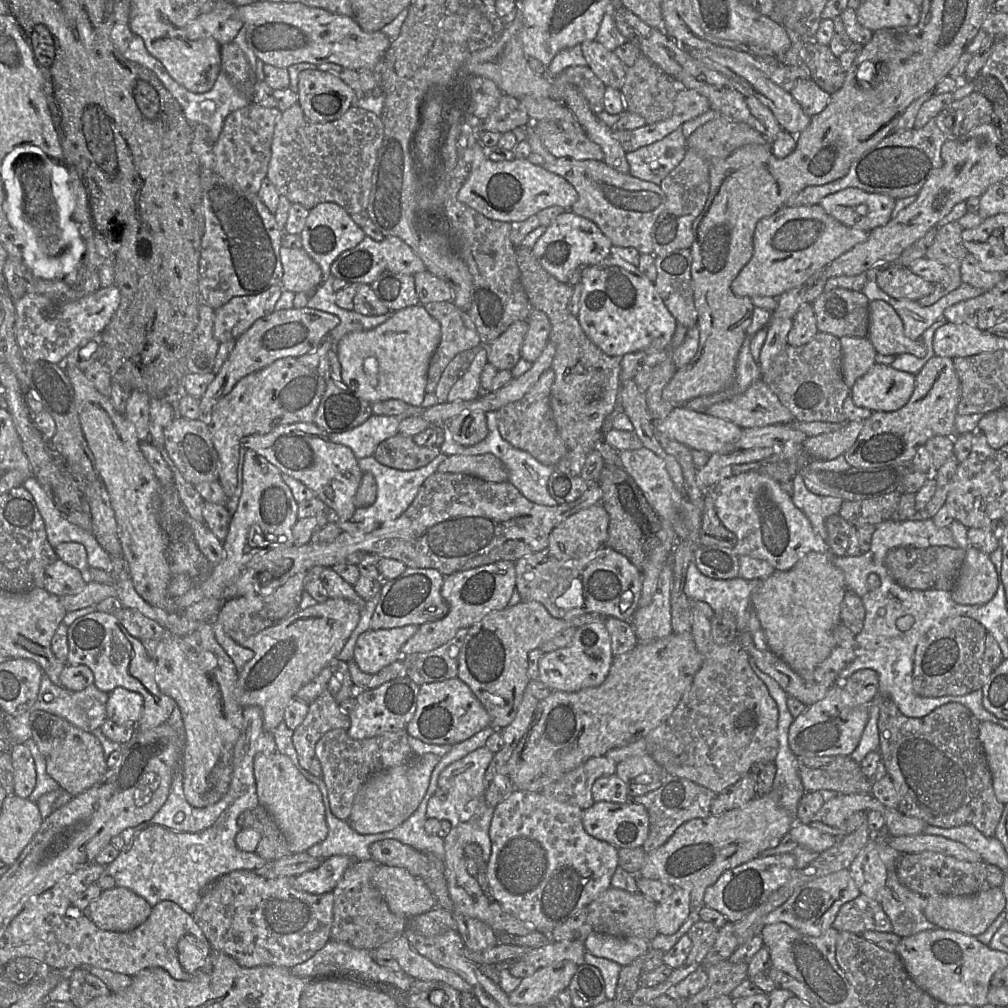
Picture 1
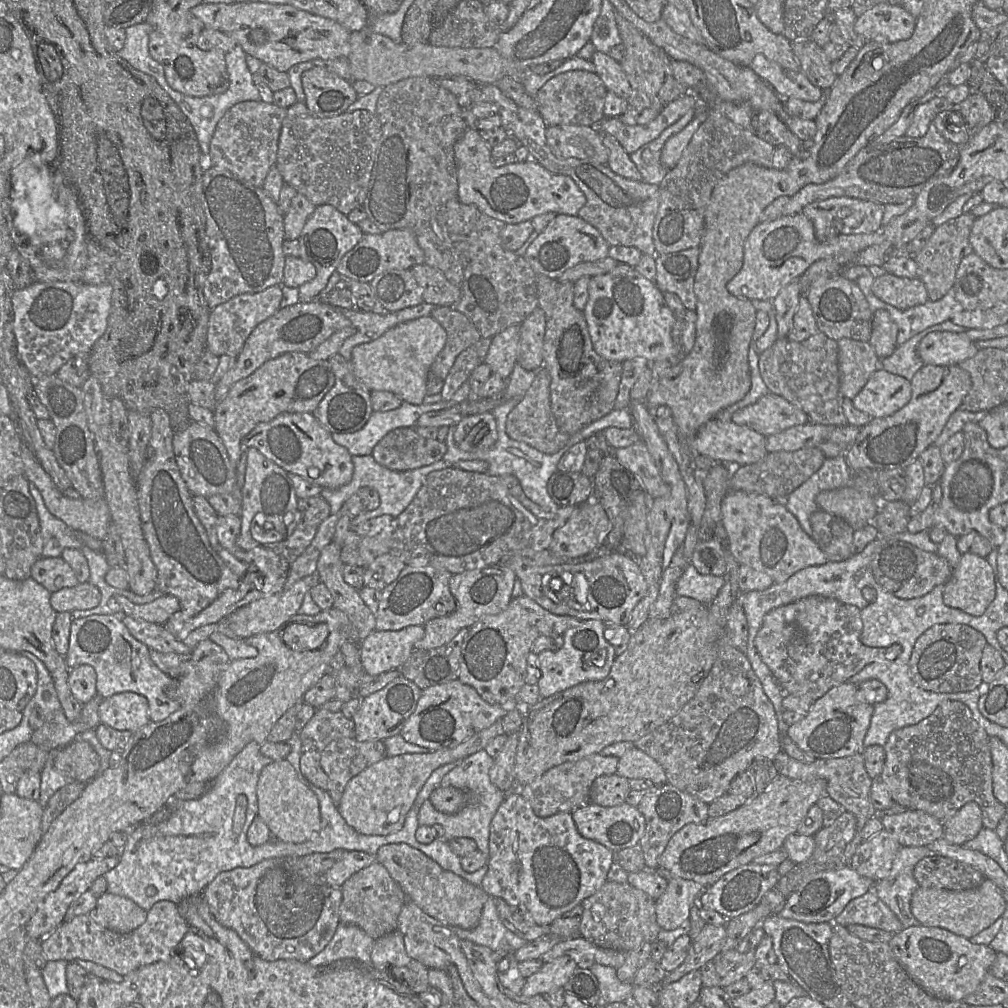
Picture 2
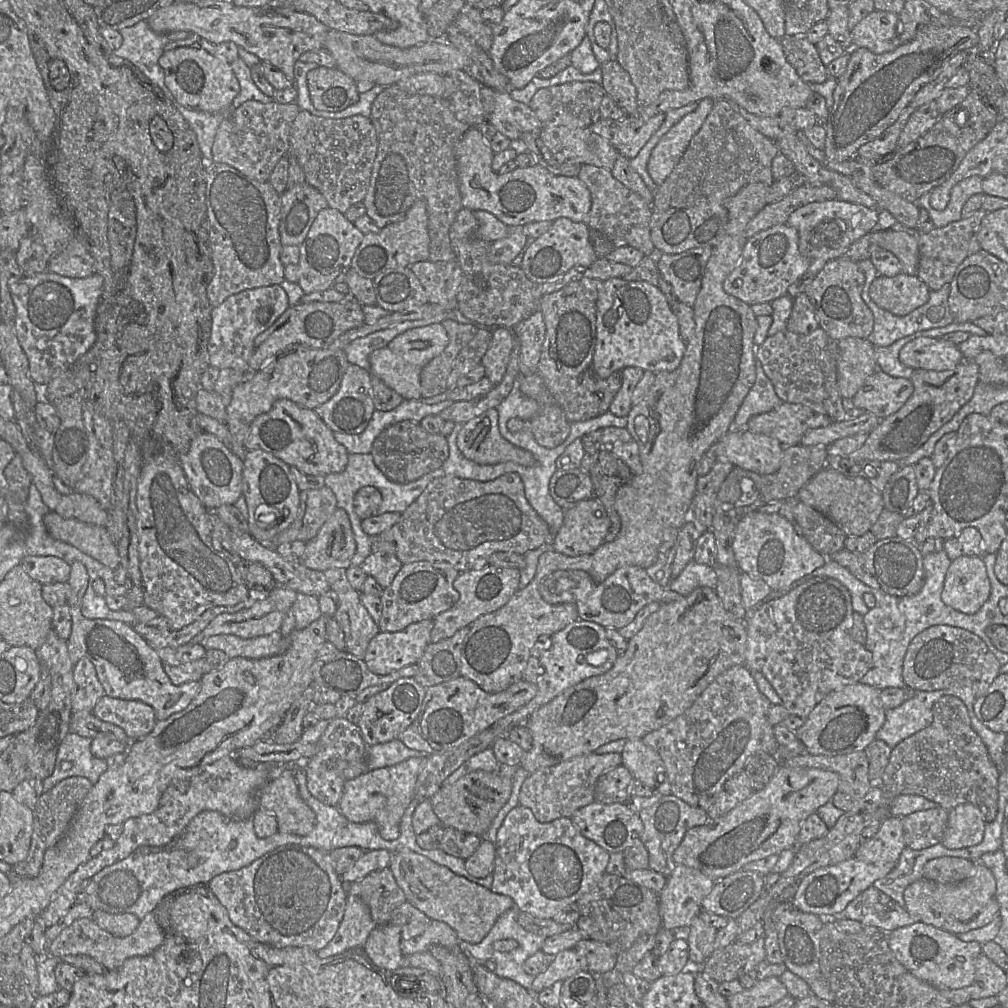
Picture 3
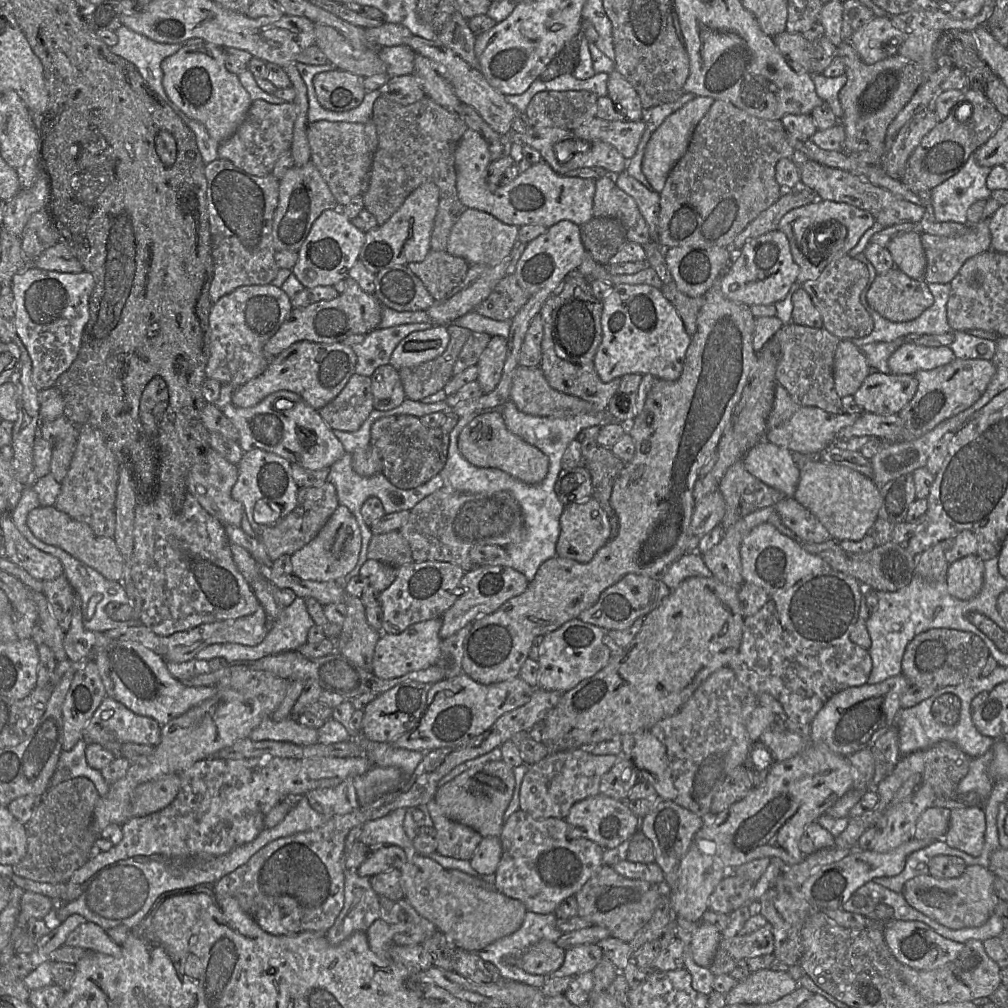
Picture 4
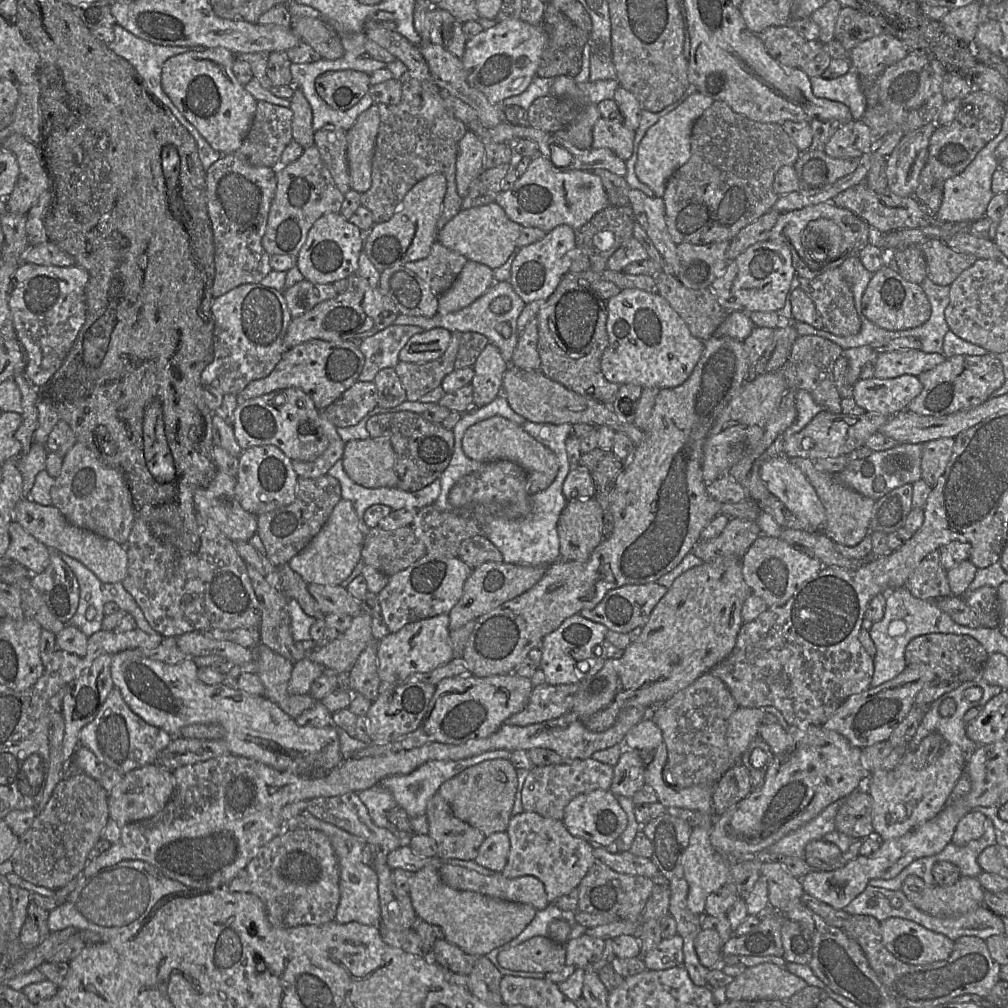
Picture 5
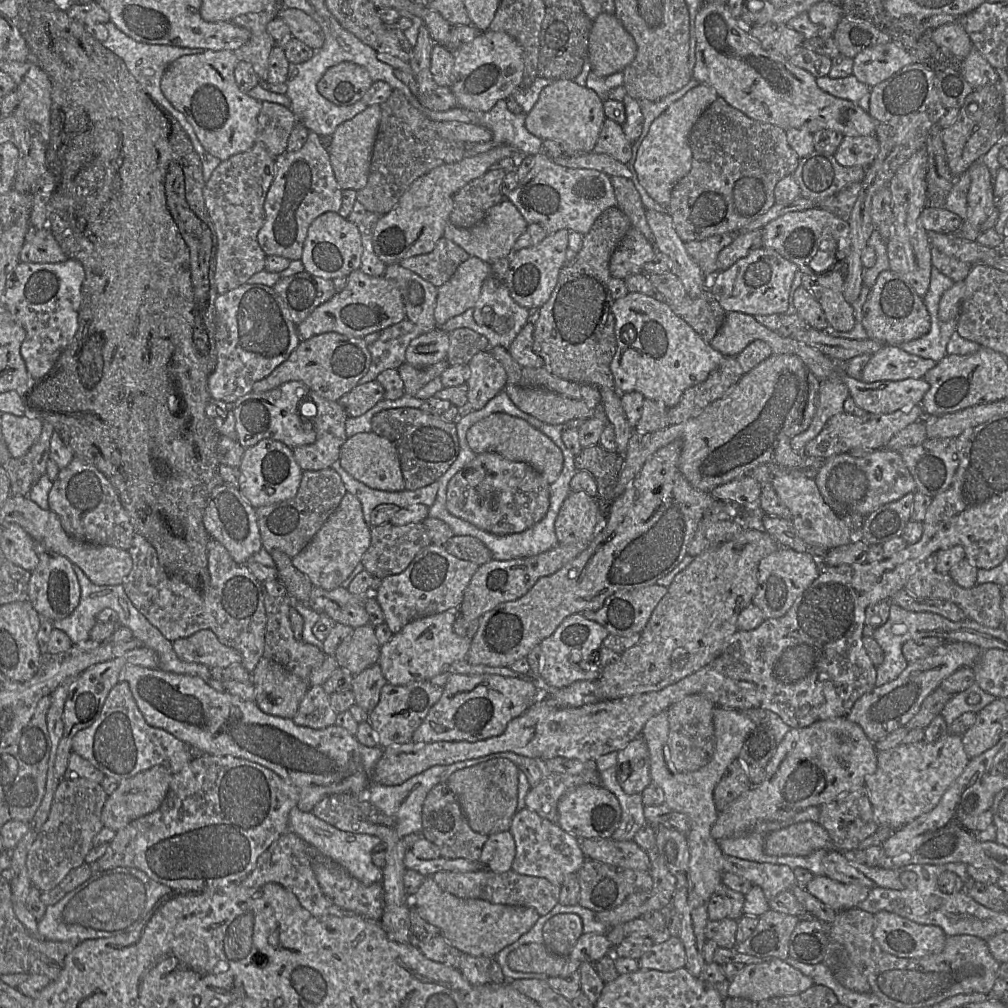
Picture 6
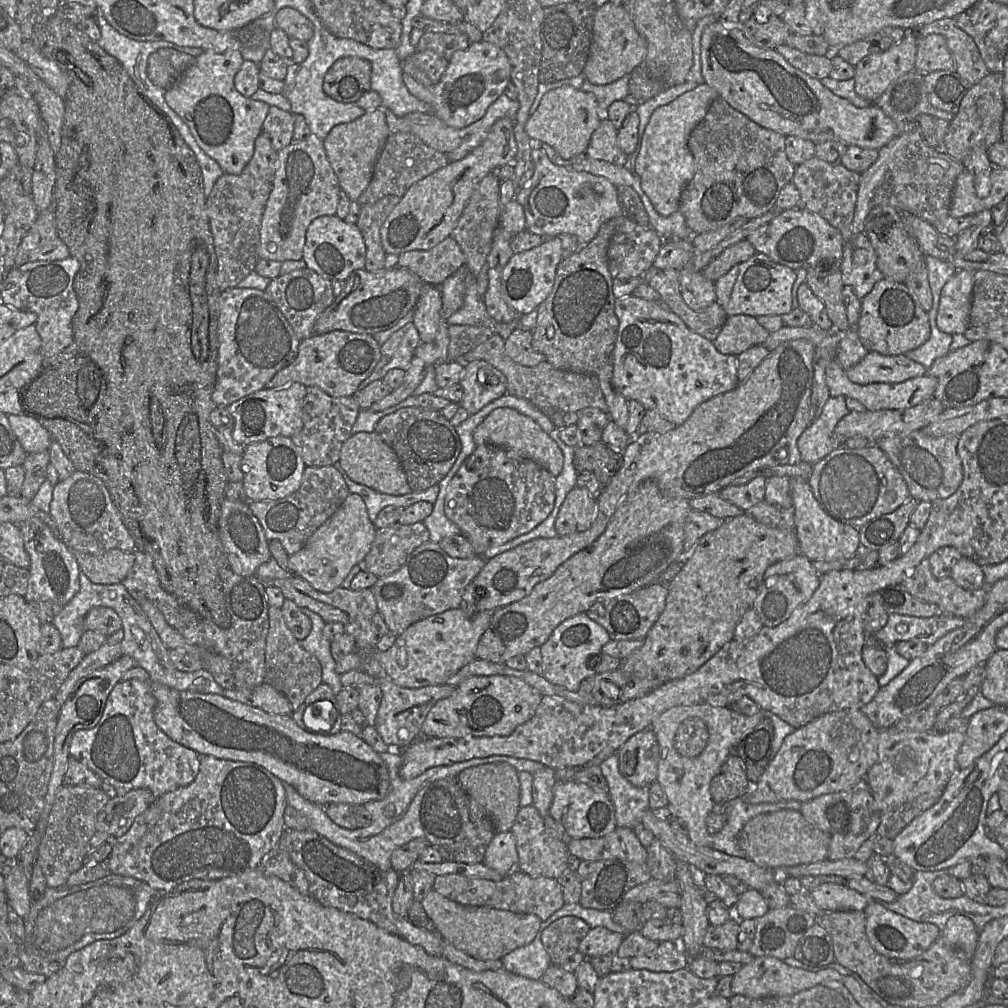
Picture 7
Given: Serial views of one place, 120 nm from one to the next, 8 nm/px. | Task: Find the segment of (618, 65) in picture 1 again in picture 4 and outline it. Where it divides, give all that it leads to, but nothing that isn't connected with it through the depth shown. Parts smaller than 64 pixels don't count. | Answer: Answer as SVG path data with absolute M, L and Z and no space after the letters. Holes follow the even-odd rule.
M616 69L608 75L607 91L607 96L626 120L638 121L644 119L644 109L638 93Z

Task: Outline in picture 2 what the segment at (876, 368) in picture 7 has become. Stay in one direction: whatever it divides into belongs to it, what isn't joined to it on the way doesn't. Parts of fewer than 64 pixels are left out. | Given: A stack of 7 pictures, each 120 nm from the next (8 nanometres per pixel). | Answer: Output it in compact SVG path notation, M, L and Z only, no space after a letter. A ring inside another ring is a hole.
M934 331L918 345L918 355L926 365L958 365L978 351L976 343L964 332Z

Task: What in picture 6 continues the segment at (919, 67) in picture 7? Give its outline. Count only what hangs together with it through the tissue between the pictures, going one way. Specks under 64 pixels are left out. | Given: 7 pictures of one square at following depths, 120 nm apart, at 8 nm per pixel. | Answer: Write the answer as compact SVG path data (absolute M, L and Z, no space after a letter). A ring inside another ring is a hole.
M959 21L947 23L932 32L932 39L944 51L963 61L972 49L972 42Z

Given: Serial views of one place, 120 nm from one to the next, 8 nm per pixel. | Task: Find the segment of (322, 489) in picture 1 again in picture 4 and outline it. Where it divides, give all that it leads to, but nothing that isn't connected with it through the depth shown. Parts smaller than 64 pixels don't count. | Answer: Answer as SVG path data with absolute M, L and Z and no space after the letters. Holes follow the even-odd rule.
M291 391L274 392L252 407L240 408L228 404L222 412L238 430L238 444L244 452L265 450L309 470L330 468L346 453L318 410Z

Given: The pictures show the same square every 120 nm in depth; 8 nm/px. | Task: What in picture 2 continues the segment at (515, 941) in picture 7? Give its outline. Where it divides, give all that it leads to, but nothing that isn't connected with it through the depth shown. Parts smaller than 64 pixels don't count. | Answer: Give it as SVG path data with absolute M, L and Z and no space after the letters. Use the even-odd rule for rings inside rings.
M406 843L387 844L376 853L377 862L383 865L394 881L402 888L408 900L429 916L448 926L471 930L478 926L482 909L490 896L451 871L444 870L434 860Z

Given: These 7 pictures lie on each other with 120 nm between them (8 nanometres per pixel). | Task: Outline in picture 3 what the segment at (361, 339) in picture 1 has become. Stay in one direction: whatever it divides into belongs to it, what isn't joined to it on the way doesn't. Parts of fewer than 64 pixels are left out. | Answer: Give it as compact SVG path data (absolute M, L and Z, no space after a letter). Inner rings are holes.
M441 323L407 330L396 336L387 346L371 353L370 373L400 394L403 399L421 400L421 371L433 358L439 356L448 344L449 336Z

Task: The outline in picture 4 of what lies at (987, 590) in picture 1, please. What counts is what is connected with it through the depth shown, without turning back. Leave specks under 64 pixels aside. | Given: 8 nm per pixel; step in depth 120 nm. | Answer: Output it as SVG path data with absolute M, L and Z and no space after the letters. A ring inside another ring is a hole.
M969 555L949 564L948 592L959 600L973 599L982 589L984 571L984 561L978 555Z

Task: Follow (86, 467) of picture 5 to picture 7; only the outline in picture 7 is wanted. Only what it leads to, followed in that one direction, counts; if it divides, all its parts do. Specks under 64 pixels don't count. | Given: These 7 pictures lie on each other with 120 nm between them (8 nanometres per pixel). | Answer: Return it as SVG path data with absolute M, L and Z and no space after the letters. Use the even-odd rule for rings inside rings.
M76 470L67 479L55 484L50 503L50 515L56 522L57 535L72 551L99 555L111 549L125 552L134 552L135 550L134 540L124 525L109 491L103 481L92 474Z

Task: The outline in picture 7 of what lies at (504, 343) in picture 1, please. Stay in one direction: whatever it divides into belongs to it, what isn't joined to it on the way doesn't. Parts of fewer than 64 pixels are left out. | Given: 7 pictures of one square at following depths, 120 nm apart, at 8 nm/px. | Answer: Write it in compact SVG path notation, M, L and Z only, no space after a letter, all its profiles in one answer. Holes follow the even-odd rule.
M485 360L465 363L459 384L463 388L459 406L470 415L507 393L505 375Z

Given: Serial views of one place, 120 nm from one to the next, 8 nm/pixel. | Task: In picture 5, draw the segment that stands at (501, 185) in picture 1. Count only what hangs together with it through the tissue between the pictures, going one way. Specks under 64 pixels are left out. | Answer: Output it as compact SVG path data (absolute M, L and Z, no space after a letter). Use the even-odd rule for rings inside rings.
M468 130L459 142L456 162L456 184L461 198L467 196L471 183L484 169L484 145L474 132ZM540 154L532 158L527 170L518 177L512 188L498 194L495 202L504 209L507 216L514 222L523 227L538 227L546 233L561 224L569 225L576 230L591 220L596 213L610 205L602 180L593 171L560 170Z

